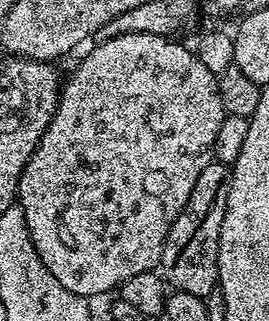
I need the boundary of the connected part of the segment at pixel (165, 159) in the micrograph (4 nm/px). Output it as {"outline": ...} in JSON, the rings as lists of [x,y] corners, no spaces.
{"outline":[[[126,29],[123,35],[114,35],[103,43],[98,43],[78,63],[78,68],[70,75],[70,80],[60,87],[58,104],[54,110],[48,129],[40,137],[36,149],[30,154],[26,168],[18,182],[17,202],[24,209],[24,217],[28,225],[28,233],[32,237],[32,245],[36,245],[36,253],[40,261],[72,293],[83,297],[102,295],[105,291],[121,288],[128,277],[136,277],[136,273],[153,271],[161,264],[164,253],[164,241],[176,221],[176,217],[184,209],[188,197],[192,193],[192,185],[196,185],[196,177],[214,159],[214,142],[220,130],[223,117],[222,102],[218,92],[218,80],[208,71],[207,66],[198,59],[195,52],[184,44],[177,43],[174,37],[153,35],[150,31]]]}

